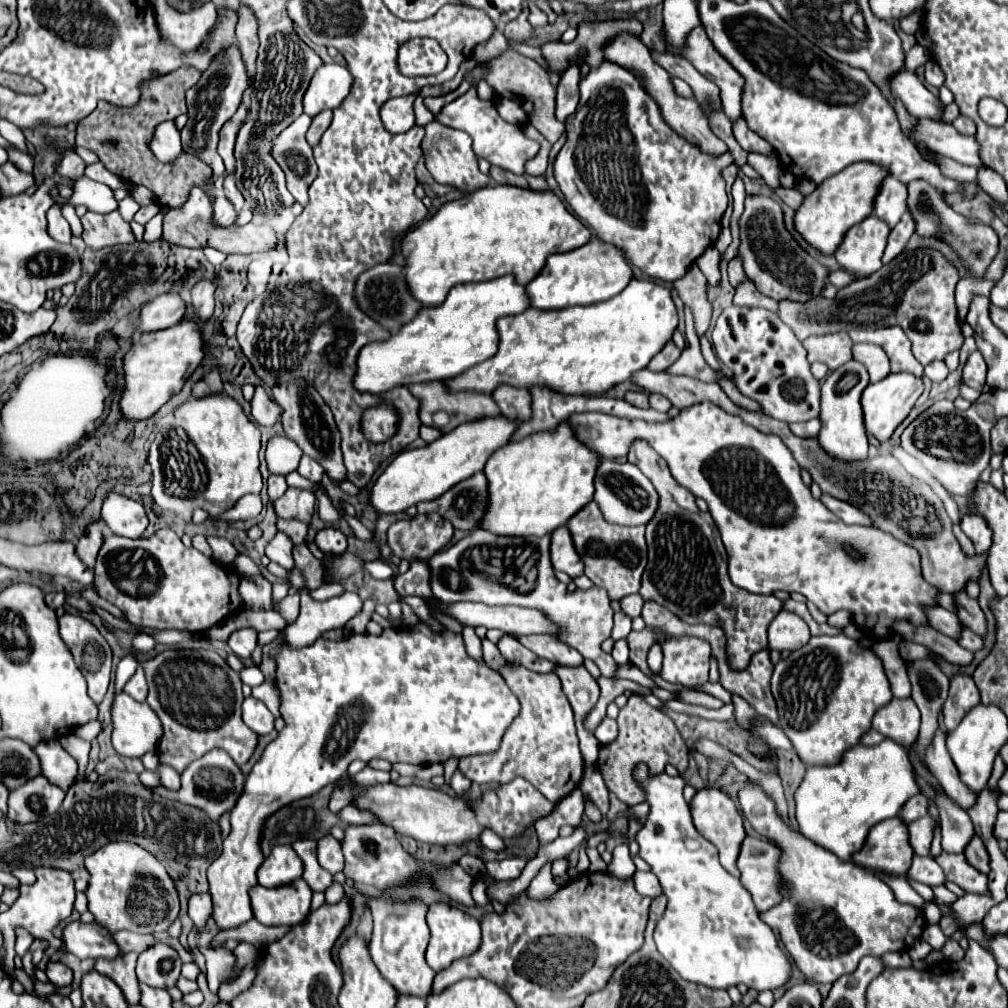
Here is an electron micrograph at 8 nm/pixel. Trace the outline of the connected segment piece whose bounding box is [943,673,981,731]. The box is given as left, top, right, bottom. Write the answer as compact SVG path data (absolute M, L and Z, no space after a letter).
M957 673L951 677L951 689L949 689L949 697L943 705L943 717L945 717L945 725L947 731L955 729L955 725L959 725L959 721L963 719L963 715L979 705L979 689L973 681L971 675L967 673Z

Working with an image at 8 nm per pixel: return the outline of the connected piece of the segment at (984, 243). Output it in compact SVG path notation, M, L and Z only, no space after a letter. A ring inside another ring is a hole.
M911 181L909 183L909 211L917 223L917 233L919 235L935 235L935 237L943 237L951 249L955 249L961 259L963 265L967 267L969 273L973 275L983 275L987 265L993 261L993 257L997 255L999 249L999 237L997 233L985 225L985 223L977 223L977 221L967 221L963 215L955 213L945 201L943 201L943 193L939 193L937 187L929 185L927 181Z

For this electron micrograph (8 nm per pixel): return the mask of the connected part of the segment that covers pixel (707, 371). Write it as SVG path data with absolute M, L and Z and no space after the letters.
M685 307L685 333L687 337L691 337L691 343L689 347L683 351L683 355L669 367L665 369L665 373L673 373L673 375L687 375L687 377L695 377L699 381L717 381L719 375L705 363L703 355L701 355L701 349L699 349L699 339L695 335L695 329L693 329L693 321L691 321L691 311L687 311Z

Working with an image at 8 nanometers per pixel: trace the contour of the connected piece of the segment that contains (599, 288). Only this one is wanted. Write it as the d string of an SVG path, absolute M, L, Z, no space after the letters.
M593 237L579 249L551 255L543 271L527 285L527 293L531 297L531 305L537 309L565 309L569 305L593 305L607 301L621 293L631 279L633 269L625 253L615 245Z

